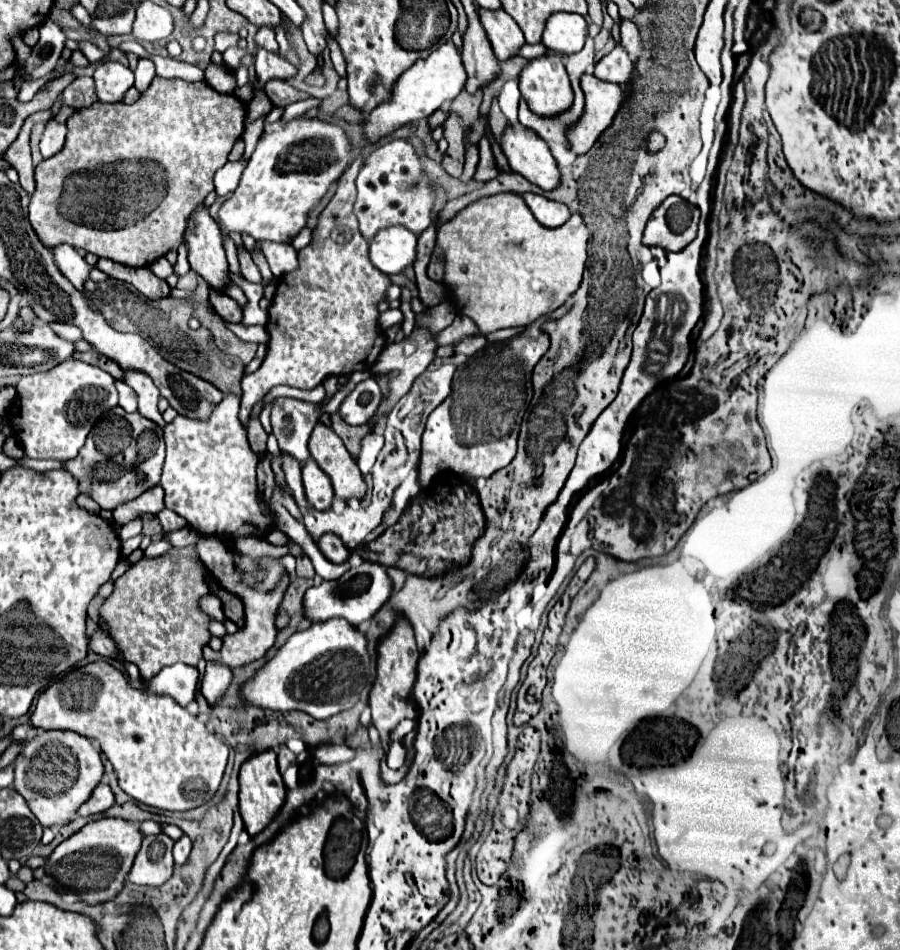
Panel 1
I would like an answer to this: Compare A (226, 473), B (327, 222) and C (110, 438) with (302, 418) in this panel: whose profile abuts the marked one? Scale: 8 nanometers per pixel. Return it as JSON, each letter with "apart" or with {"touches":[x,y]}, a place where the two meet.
{"A":"apart","B":{"touches":[358,370]},"C":"apart"}

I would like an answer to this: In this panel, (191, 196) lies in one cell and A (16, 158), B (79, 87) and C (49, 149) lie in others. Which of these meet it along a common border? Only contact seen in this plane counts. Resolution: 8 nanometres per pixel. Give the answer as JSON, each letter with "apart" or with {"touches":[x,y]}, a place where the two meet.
{"A":{"touches":[34,180]},"B":{"touches":[86,106]},"C":{"touches":[63,144]}}

